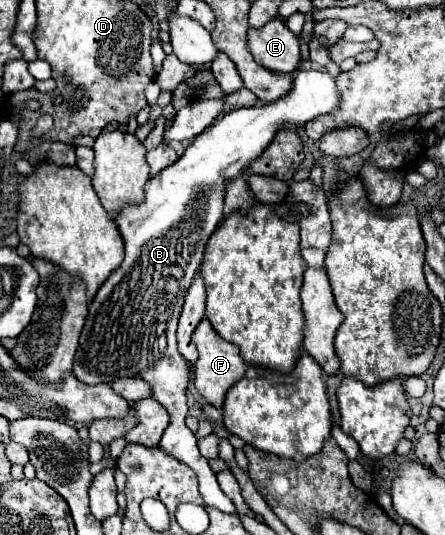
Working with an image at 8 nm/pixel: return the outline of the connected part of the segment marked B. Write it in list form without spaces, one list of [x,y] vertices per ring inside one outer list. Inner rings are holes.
[[[299,70],[293,76],[289,94],[265,106],[237,108],[221,116],[187,146],[173,166],[149,178],[145,204],[127,206],[115,216],[125,242],[125,260],[89,304],[89,316],[81,332],[73,374],[85,384],[113,382],[121,376],[143,378],[151,386],[153,398],[157,398],[171,418],[159,447],[178,460],[185,460],[197,472],[205,506],[219,508],[221,512],[235,512],[235,506],[221,492],[215,472],[209,468],[207,458],[199,454],[197,440],[185,426],[189,368],[177,352],[177,320],[187,288],[201,266],[205,244],[223,218],[225,184],[263,154],[277,130],[287,124],[305,126],[317,116],[331,114],[339,108],[339,98],[335,78],[329,72]]]

